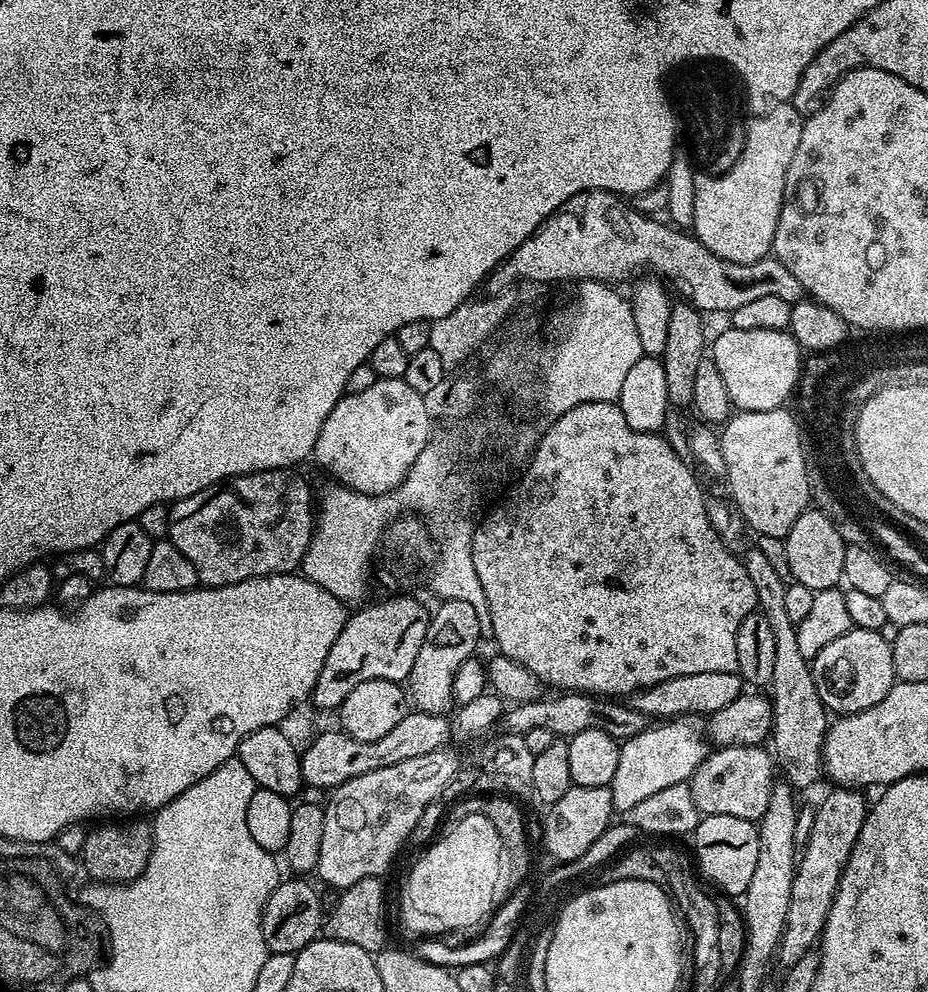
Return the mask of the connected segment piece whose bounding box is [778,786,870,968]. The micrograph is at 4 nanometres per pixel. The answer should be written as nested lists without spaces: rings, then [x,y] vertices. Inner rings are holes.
[[[843,786],[831,790],[833,792],[826,793],[820,805],[815,805],[812,829],[799,853],[794,882],[790,886],[790,910],[786,910],[786,926],[778,949],[778,960],[784,968],[794,966],[794,962],[798,962],[802,954],[813,951],[819,941],[844,863],[850,858],[858,830],[862,830],[862,822],[868,816],[870,804],[864,801],[863,791]]]

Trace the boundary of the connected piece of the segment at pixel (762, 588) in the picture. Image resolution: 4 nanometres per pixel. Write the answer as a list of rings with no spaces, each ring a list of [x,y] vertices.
[[[752,546],[742,552],[742,563],[750,582],[754,582],[754,594],[758,611],[770,622],[770,631],[774,634],[774,674],[770,685],[772,702],[772,730],[770,733],[770,752],[774,757],[775,767],[793,789],[808,788],[816,779],[821,779],[824,759],[824,736],[828,733],[829,713],[822,698],[814,686],[810,661],[802,658],[798,650],[796,626],[786,615],[784,596],[786,581],[778,578],[771,568],[766,554],[759,546]]]

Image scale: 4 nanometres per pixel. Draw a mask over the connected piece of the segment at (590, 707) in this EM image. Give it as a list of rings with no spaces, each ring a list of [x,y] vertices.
[[[586,692],[548,695],[552,696],[541,695],[525,704],[509,707],[502,717],[503,727],[517,734],[523,734],[526,730],[550,730],[554,738],[571,738],[574,734],[582,734],[582,730],[606,730],[606,734],[623,742],[646,726],[646,718],[627,702],[615,702]]]

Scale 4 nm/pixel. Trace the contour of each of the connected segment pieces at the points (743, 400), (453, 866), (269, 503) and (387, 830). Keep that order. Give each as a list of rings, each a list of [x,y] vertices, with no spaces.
[[[725,327],[725,332],[716,336],[716,341],[711,341],[710,358],[714,366],[718,366],[718,374],[722,378],[722,386],[726,386],[726,394],[730,398],[733,409],[741,412],[761,412],[772,409],[772,404],[786,402],[797,391],[797,381],[800,378],[802,349],[791,332],[785,330],[738,330]]]
[[[474,810],[468,816],[460,816],[457,824],[445,834],[441,840],[436,840],[420,857],[416,860],[416,865],[408,872],[408,877],[404,880],[404,893],[400,896],[400,916],[404,919],[404,924],[412,932],[421,932],[419,935],[424,938],[431,937],[433,934],[444,934],[440,932],[460,932],[463,928],[472,928],[479,920],[484,920],[488,916],[488,911],[497,903],[494,898],[494,890],[501,887],[500,878],[500,862],[502,853],[500,851],[500,839],[498,838],[498,830],[494,830],[494,822],[490,822],[490,818],[486,818],[482,814],[478,814]]]
[[[275,468],[233,476],[227,482],[198,490],[198,494],[190,494],[190,498],[182,498],[169,507],[167,539],[178,546],[178,550],[182,550],[190,562],[194,562],[201,585],[221,588],[255,576],[295,573],[303,565],[314,531],[314,500],[312,504],[311,486],[298,473],[291,468]]]
[[[445,746],[430,754],[422,754],[418,758],[406,758],[406,762],[398,762],[395,766],[382,766],[382,770],[370,770],[370,774],[358,774],[358,778],[350,778],[331,789],[328,804],[323,805],[324,821],[322,822],[322,850],[318,850],[318,862],[314,869],[324,884],[335,890],[343,890],[354,886],[354,882],[362,882],[362,878],[371,876],[383,877],[384,871],[392,864],[392,859],[400,852],[400,847],[408,840],[408,835],[416,828],[416,823],[424,816],[424,811],[437,799],[443,797],[450,778],[462,767],[451,747]]]

